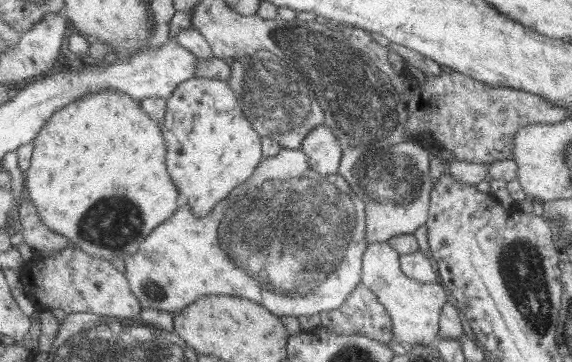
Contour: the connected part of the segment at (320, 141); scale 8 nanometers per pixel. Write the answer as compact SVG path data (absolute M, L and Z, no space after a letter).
M327 124L311 131L301 148L309 157L309 164L314 171L319 171L323 175L335 175L339 171L345 147L343 141Z

